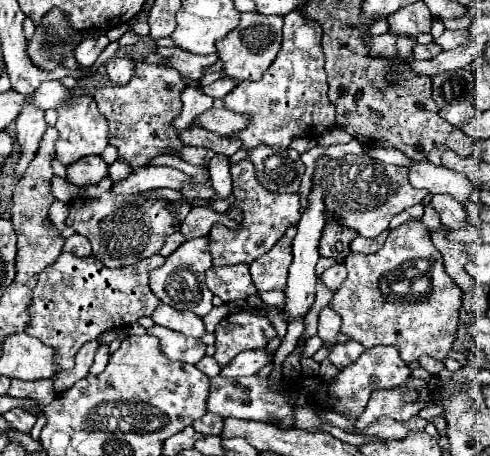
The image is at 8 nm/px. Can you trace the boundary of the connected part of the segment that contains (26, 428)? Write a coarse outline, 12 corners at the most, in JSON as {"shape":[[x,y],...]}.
{"shape":[[21,408],[5,412],[5,418],[15,430],[31,432],[33,414]]}

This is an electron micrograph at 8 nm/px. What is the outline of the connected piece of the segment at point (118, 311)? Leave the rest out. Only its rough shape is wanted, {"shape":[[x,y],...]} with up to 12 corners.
{"shape":[[63,252],[25,332],[71,370],[85,342],[151,316],[151,256],[107,268]]}

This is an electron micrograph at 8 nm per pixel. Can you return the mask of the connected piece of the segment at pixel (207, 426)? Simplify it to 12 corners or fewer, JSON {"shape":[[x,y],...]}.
{"shape":[[211,412],[193,422],[203,436],[221,436],[223,418]]}

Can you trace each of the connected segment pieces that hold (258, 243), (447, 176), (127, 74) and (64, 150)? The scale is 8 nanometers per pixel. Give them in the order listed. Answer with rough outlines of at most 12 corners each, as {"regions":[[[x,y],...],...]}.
{"regions":[[[251,160],[231,164],[237,230],[213,224],[213,266],[251,264],[299,222],[299,196],[271,194]],[[413,162],[409,180],[429,194],[467,202],[473,186],[463,174],[431,162]],[[111,58],[107,74],[111,82],[123,86],[131,80],[133,62]],[[93,96],[57,108],[55,156],[73,164],[107,146]]]}

